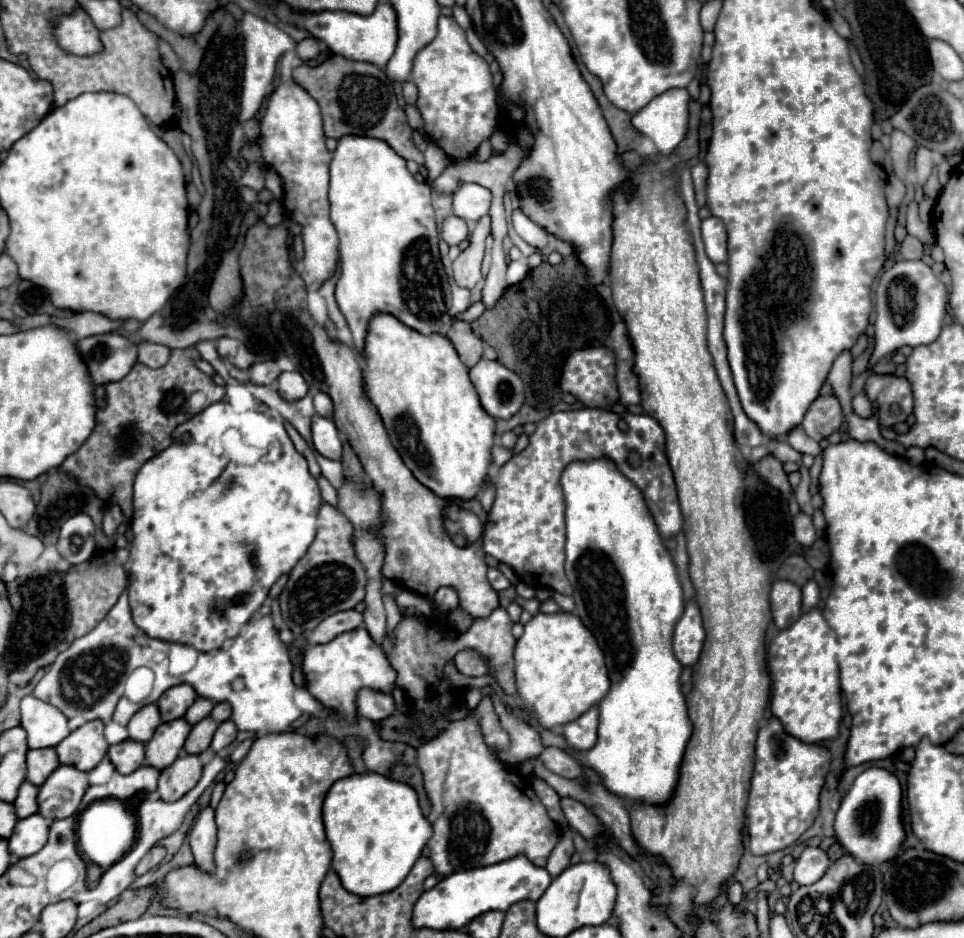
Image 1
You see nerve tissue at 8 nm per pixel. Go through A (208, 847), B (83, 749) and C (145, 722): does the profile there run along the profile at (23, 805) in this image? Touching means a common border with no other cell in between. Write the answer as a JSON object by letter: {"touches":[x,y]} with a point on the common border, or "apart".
{"A":"apart","B":"apart","C":"apart"}

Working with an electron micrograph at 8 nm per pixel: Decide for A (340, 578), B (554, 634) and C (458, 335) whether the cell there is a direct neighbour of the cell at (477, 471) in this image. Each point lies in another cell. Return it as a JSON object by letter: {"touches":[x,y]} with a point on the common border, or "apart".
{"A":"apart","B":"apart","C":{"touches":[455,350]}}

